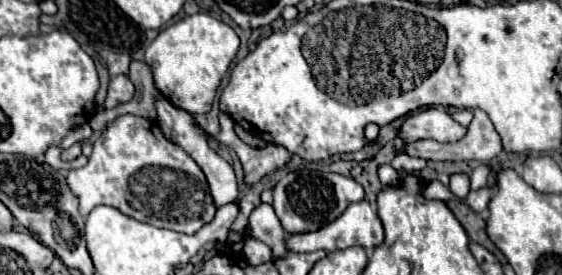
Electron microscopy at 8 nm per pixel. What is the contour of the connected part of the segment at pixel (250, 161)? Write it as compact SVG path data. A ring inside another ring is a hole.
M220 113L220 125L222 125L222 131L220 131L220 135L216 136L216 139L207 134L209 146L216 147L218 141L232 147L244 165L246 183L256 183L258 179L272 173L274 169L278 169L280 165L284 165L290 159L290 153L282 145L268 143L264 149L256 149L256 147L242 143L232 129L234 127L232 117L226 113Z

